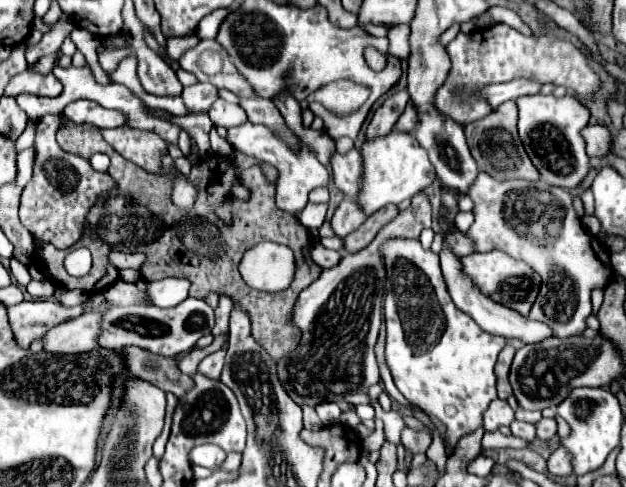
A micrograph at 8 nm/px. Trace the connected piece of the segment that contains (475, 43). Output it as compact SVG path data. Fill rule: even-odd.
M497 23L489 29L475 29L471 33L459 33L449 45L447 53L451 59L451 71L445 79L445 83L437 89L433 107L453 121L459 121L459 125L467 125L471 121L477 121L485 117L491 109L487 109L487 101L469 101L467 105L451 105L451 85L487 85L487 83L503 83L513 79L531 79L541 85L553 83L563 85L569 93L577 95L585 103L595 97L595 93L601 87L601 81L597 73L589 67L587 57L569 41L563 41L555 35L541 37L539 33L535 37L523 37L519 31L511 29L505 23Z

